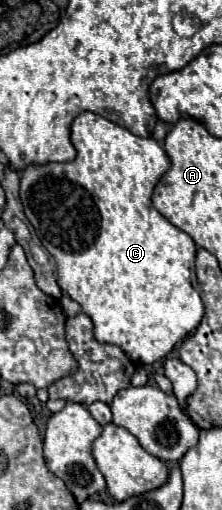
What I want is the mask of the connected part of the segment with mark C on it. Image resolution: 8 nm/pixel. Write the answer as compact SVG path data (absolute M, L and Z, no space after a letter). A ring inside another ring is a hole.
M83 112L79 114L73 124L71 124L71 142L77 150L77 158L73 162L65 162L65 164L45 164L45 166L29 166L23 170L21 174L21 202L25 208L25 216L29 218L29 222L33 224L41 244L49 250L49 254L55 258L57 262L57 284L59 288L71 296L71 300L75 300L81 310L93 320L95 326L95 340L105 342L105 344L115 344L119 346L133 362L137 364L153 364L157 360L161 360L165 354L169 354L173 350L173 346L183 340L189 332L193 332L201 318L203 318L203 302L199 296L199 284L195 278L195 242L193 238L179 230L177 226L173 226L167 218L163 218L153 206L151 206L151 194L153 188L157 184L157 180L169 170L171 162L169 156L165 154L165 150L153 140L153 138L139 138L135 134L131 134L127 128L99 116L93 112Z

